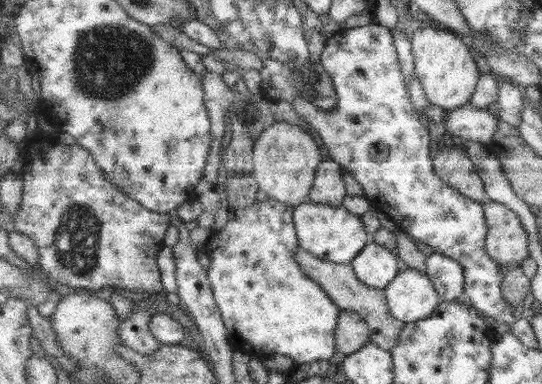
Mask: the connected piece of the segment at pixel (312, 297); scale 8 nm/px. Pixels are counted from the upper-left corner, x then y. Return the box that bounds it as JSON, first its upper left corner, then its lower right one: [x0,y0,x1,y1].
[208,197,343,364]

